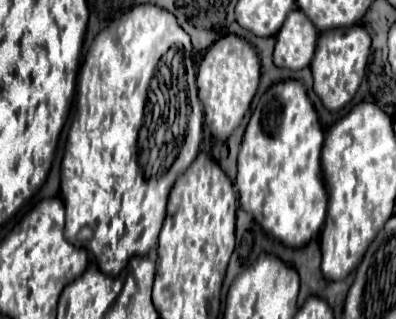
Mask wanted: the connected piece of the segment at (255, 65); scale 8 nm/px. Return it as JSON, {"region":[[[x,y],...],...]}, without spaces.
{"region":[[[226,34],[216,40],[198,66],[198,92],[204,106],[204,122],[218,140],[226,140],[250,108],[260,80],[260,60],[256,50],[240,36]]]}

